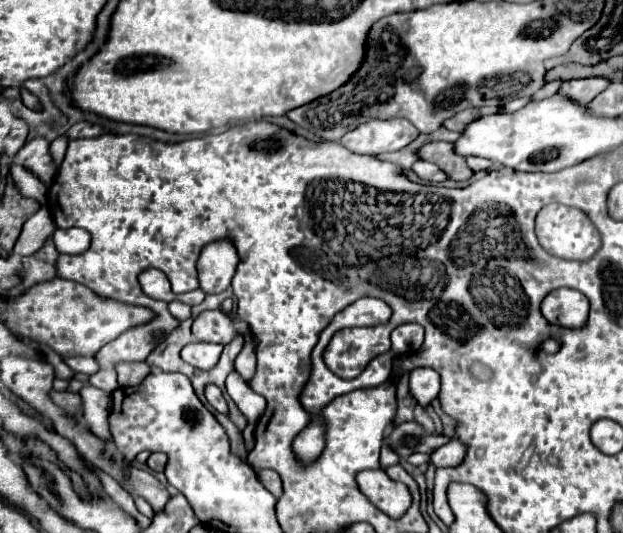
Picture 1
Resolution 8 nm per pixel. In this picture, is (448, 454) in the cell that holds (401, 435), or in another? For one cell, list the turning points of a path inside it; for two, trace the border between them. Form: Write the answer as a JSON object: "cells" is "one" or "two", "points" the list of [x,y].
{"cells":"two","points":[[430,454],[433,453],[435,449],[438,449],[439,447],[446,445],[450,441],[450,439]]}

